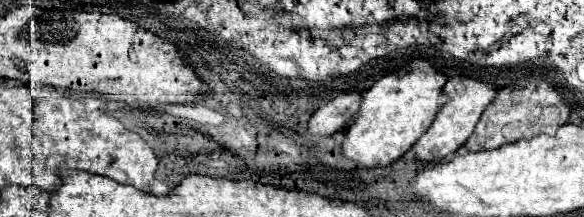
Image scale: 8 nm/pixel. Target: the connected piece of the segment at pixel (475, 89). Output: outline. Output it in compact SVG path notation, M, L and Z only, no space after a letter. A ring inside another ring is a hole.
M451 78L445 86L445 92L449 94L451 102L447 102L447 106L443 106L439 110L439 114L433 120L433 124L429 126L429 130L413 146L413 152L419 160L427 160L427 162L443 160L445 156L453 154L459 146L463 146L467 142L467 138L473 134L473 128L479 122L485 106L495 98L497 88L493 84L479 82L473 78Z

